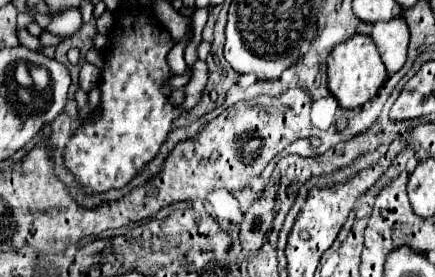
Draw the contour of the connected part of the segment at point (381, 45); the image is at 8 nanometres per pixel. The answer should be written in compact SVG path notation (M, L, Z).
M392 18L388 22L376 22L372 30L372 40L380 50L382 62L390 74L398 72L406 62L408 48L408 26L402 18Z

